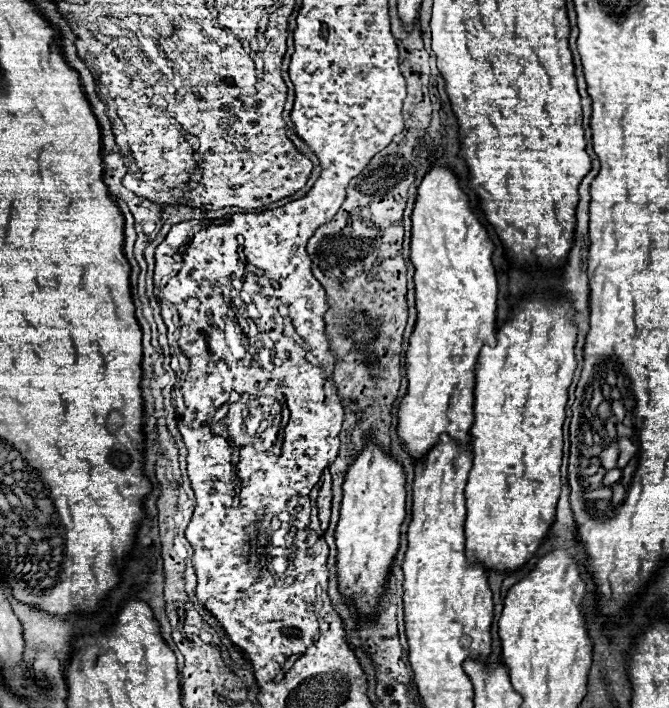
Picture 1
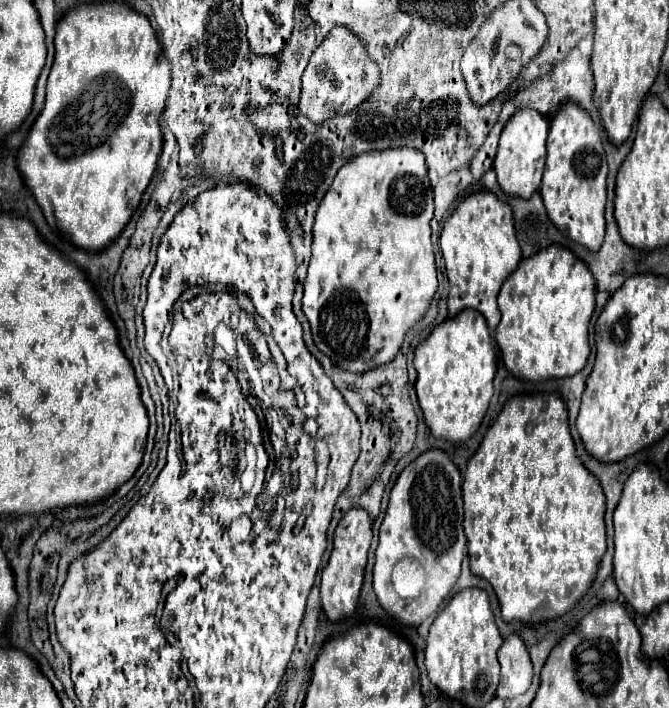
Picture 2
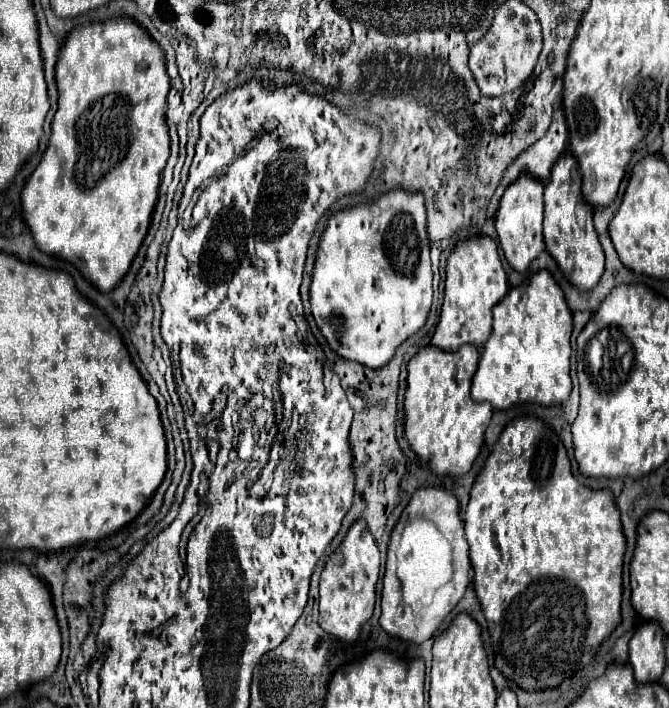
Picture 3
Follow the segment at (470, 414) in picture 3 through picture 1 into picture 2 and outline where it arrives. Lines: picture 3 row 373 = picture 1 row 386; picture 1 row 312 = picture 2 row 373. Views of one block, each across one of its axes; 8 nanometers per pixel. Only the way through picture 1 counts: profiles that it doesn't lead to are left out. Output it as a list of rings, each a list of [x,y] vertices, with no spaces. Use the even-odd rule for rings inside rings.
[[[462,310],[458,316],[444,320],[432,330],[432,334],[416,348],[414,366],[418,380],[414,384],[418,404],[424,414],[424,422],[436,438],[448,442],[466,442],[478,428],[488,410],[492,398],[492,380],[496,374],[496,352],[486,326],[486,320],[478,310]]]

